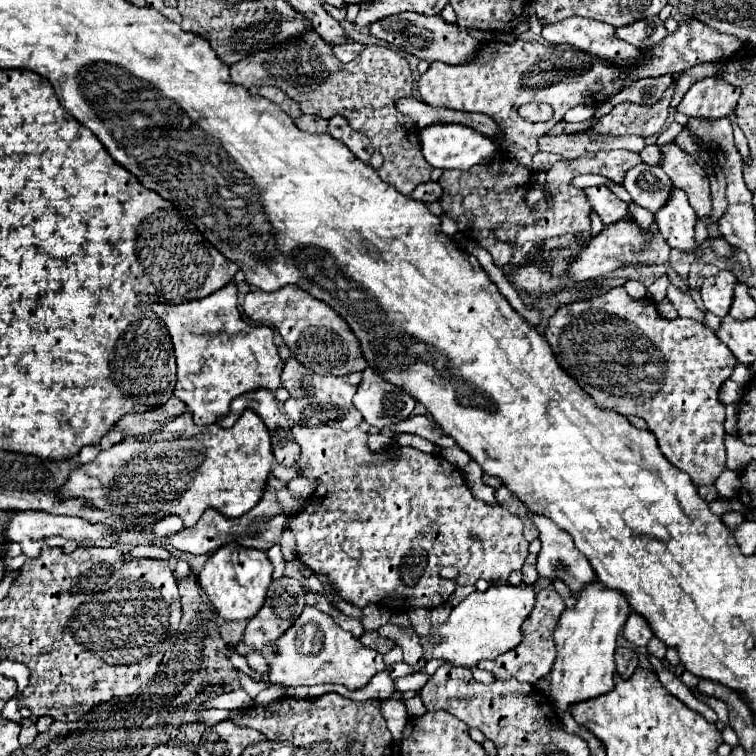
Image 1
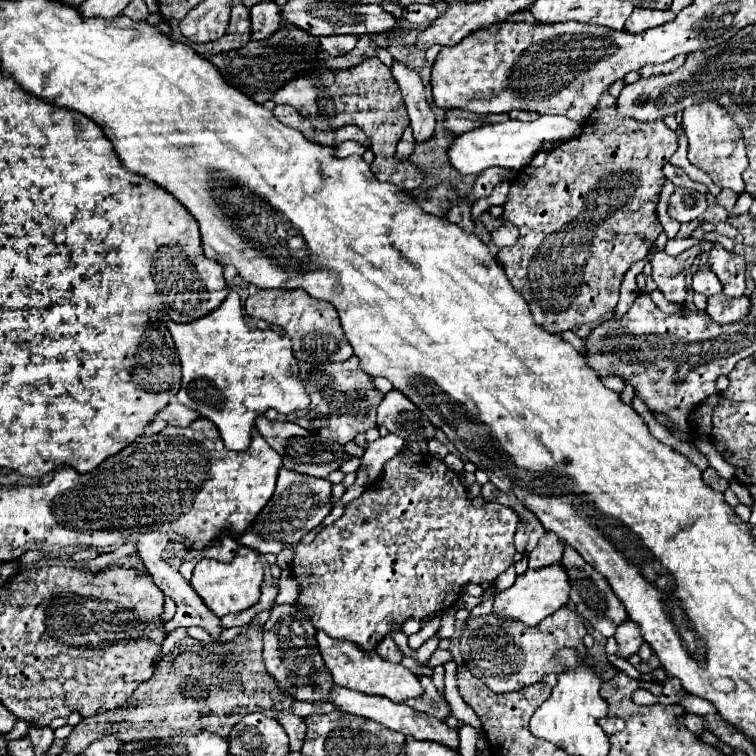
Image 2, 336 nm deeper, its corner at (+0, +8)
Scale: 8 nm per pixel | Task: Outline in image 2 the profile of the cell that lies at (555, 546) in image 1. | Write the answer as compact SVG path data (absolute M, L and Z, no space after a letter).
M565 546L561 564L563 564L563 568L567 570L569 580L571 580L571 600L573 600L573 604L575 604L575 610L577 610L595 630L599 630L605 638L615 636L617 626L619 626L621 622L629 620L629 616L627 616L627 610L623 608L621 600L613 594L613 590L611 590L611 586L607 584L607 580L605 580L595 568L591 568L591 566L581 558L581 554L577 554L571 546Z

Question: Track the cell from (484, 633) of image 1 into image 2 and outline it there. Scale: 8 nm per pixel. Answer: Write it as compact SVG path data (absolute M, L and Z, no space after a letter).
M561 564L549 566L549 568L539 568L539 570L527 570L525 574L517 576L515 584L503 592L497 594L493 614L501 614L507 618L517 618L525 626L537 626L541 620L557 612L569 602L569 578L565 576L565 570Z

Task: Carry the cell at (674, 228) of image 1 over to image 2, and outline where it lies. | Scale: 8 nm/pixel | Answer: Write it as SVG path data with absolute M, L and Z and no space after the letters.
M715 244L709 254L709 266L723 282L723 292L727 296L741 296L745 292L745 258L727 252L721 244Z

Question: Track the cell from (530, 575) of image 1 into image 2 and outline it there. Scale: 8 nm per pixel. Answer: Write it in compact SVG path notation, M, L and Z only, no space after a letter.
M545 532L539 538L539 544L535 546L535 550L527 556L529 558L529 568L537 570L537 568L557 564L563 556L563 548L565 548L565 544L559 536L553 536L551 532Z

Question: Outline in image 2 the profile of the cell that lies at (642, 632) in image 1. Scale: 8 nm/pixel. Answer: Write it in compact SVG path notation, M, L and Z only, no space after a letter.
M623 622L619 628L617 628L617 634L615 634L615 640L617 640L617 656L619 658L629 658L633 656L639 646L643 644L643 636L639 632L639 626L635 622Z

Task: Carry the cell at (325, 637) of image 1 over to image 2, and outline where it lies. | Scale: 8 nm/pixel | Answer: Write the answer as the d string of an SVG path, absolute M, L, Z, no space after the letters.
M317 632L317 644L319 644L321 656L323 656L327 668L331 670L337 686L357 690L357 692L363 692L363 694L385 696L385 698L389 698L393 702L399 702L399 704L403 704L409 698L423 696L423 688L419 684L419 678L415 674L411 674L403 664L391 664L375 652L365 654L355 644L347 644L343 640L333 640L325 632Z

